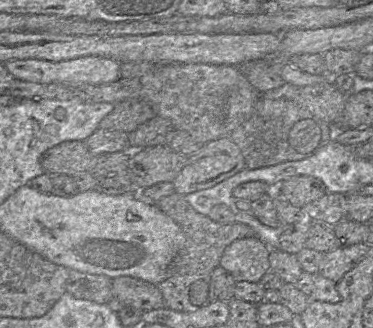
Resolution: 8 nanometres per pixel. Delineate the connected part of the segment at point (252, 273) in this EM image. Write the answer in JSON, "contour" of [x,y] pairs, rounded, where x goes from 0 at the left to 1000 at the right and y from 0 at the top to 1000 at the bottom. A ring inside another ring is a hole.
{"contour":[[[689,723],[641,729],[606,753],[587,811],[606,823],[630,860],[694,863],[724,826],[724,765]]]}

